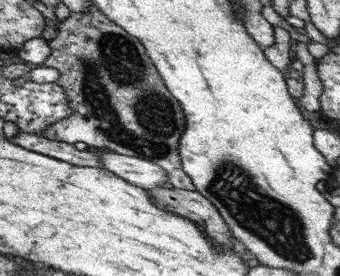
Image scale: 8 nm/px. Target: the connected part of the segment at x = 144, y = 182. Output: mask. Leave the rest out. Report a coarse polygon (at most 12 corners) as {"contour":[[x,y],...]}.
{"contour":[[98,152],[99,166],[144,190],[168,185],[166,172],[134,156]]}

